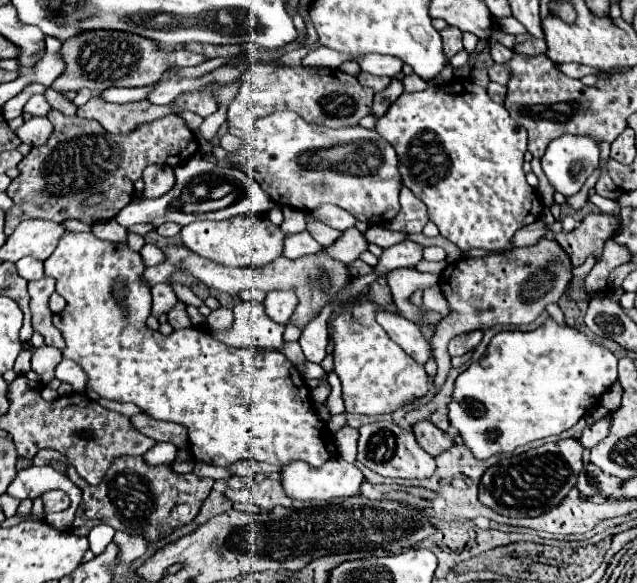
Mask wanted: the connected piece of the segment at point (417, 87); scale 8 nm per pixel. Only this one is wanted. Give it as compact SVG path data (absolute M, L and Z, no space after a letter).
M412 73L412 75L406 75L404 79L402 79L402 83L404 83L404 89L406 91L422 91L422 89L426 89L426 83L416 75L416 73Z

